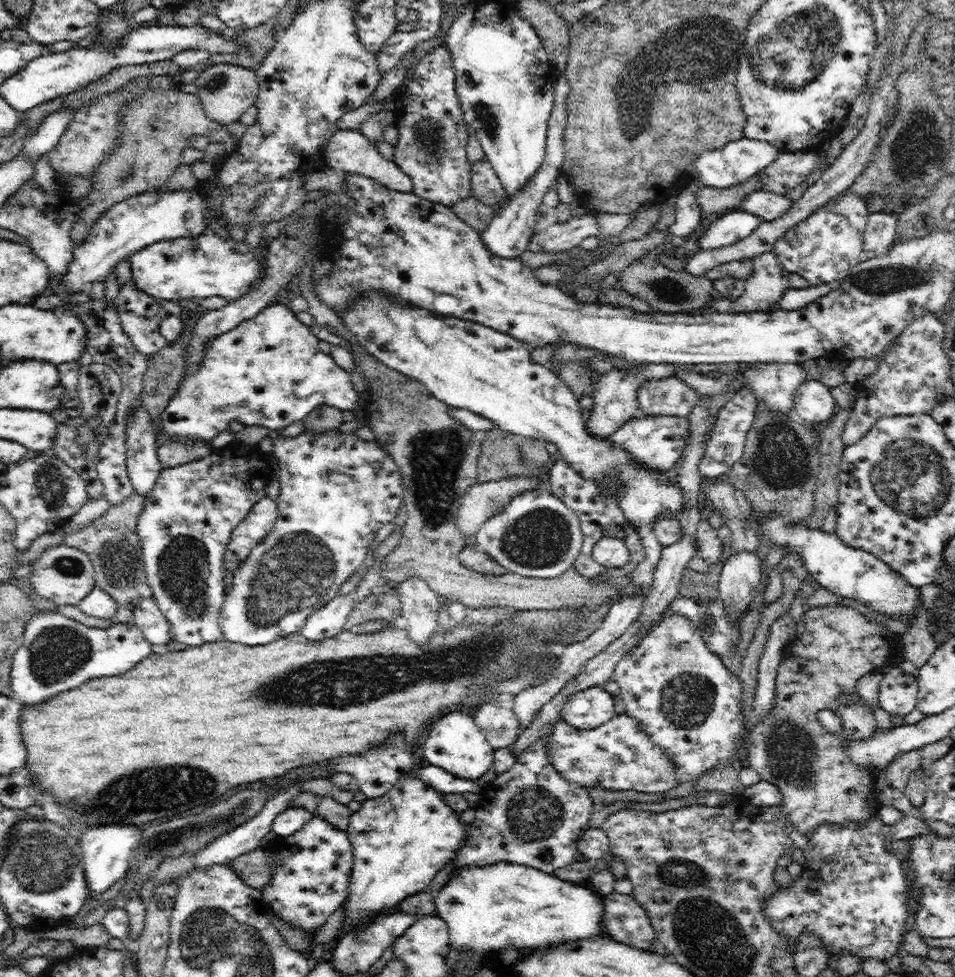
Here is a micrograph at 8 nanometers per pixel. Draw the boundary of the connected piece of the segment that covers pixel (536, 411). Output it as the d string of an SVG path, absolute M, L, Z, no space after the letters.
M369 293L362 297L355 297L344 311L335 311L342 319L348 330L356 335L356 340L362 347L371 354L372 357L382 362L382 365L398 371L408 377L417 379L428 387L428 390L438 400L445 402L448 406L465 408L476 414L481 414L484 418L494 421L502 431L511 433L518 437L534 437L544 439L546 443L556 444L559 455L577 473L588 480L600 480L615 476L621 480L621 495L619 505L623 510L627 521L638 531L645 550L645 559L631 573L631 583L636 585L636 592L632 596L622 596L611 606L604 619L597 625L597 629L585 640L573 642L564 646L559 654L560 664L556 668L554 676L538 686L530 686L522 690L518 696L510 698L510 706L519 718L519 730L526 730L530 720L536 718L536 712L540 709L556 692L566 686L567 682L582 670L582 666L587 660L594 658L598 652L602 652L608 644L612 644L640 614L643 608L642 589L648 589L653 584L654 570L658 560L660 560L663 545L657 539L653 531L652 518L661 512L668 512L669 515L684 508L684 493L678 489L678 483L672 482L664 473L654 473L652 469L640 467L626 451L614 446L610 440L595 438L586 429L585 407L579 398L564 384L560 377L553 372L548 365L534 364L530 355L531 349L520 340L505 333L497 332L482 324L458 319L452 316L434 315L426 309L402 305L400 300L394 300L384 293Z

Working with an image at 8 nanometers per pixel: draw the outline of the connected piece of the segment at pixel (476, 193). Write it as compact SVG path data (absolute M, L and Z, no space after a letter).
M486 157L472 163L470 186L472 196L495 208L496 211L502 208L508 198L505 188L496 176L496 171Z

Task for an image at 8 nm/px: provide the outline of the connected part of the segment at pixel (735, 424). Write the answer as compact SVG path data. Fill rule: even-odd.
M740 388L720 408L717 421L714 428L712 428L712 435L708 439L707 446L703 450L699 462L699 473L702 480L706 478L706 481L718 481L718 477L724 476L742 458L748 432L753 428L758 404L759 402L753 390Z

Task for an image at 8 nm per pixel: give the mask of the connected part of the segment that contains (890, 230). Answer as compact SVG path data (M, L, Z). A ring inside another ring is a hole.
M883 210L869 215L863 234L861 260L882 256L894 245L897 219Z

